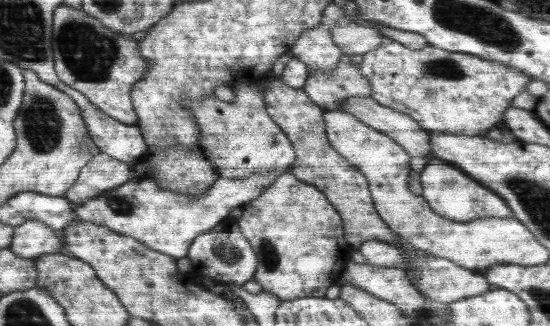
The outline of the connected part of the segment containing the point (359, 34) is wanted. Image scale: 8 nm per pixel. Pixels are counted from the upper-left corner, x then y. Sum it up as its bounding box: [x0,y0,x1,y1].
[332,21,387,59]

